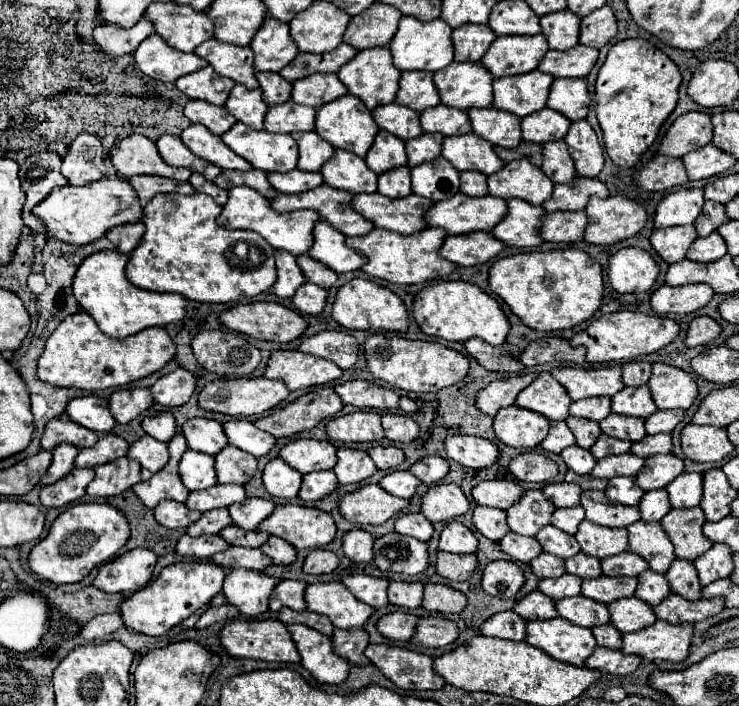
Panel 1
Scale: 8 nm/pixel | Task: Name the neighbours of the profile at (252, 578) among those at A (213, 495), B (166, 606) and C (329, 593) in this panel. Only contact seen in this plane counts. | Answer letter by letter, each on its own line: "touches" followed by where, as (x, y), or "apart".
A: apart
B: touches (223, 581)
C: apart

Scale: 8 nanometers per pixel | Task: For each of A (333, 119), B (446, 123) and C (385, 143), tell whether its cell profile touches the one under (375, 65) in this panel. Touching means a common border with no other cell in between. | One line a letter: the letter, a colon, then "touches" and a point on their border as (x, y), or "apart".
A: touches (360, 101)
B: apart
C: apart

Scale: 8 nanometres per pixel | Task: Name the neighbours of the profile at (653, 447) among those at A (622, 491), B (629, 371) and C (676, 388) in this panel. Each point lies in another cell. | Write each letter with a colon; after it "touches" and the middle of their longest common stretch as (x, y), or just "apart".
A: apart
B: apart
C: apart

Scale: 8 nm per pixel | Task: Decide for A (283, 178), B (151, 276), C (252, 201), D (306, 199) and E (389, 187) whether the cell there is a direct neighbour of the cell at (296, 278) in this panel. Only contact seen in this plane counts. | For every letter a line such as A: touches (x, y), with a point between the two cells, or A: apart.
A: apart
B: touches (275, 269)
C: touches (287, 251)
D: apart
E: apart

